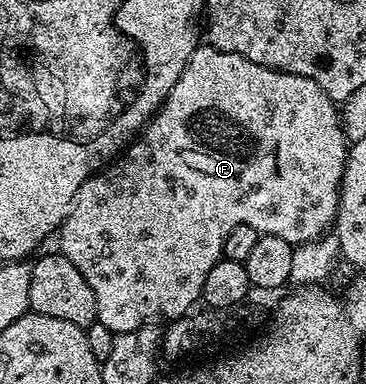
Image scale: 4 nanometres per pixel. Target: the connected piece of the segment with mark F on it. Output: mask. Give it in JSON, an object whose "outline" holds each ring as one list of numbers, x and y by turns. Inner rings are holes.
{"outline":[[200,45,189,57,181,77,177,77,177,85,173,85,162,107,142,128,138,138,118,158,83,182,75,195,75,202,71,204,70,213,63,218,63,224,57,232,58,250,69,257,85,281,89,281,89,289,93,289,93,301,97,301,95,317,98,323,105,325,105,329,120,335,138,327,182,319,195,302,200,302,205,277,209,269,213,269,213,265,223,258,225,237,229,237,236,225,253,225,260,228,262,234,281,237,293,245,318,240,332,230,339,209,348,150,349,140,343,132,340,108,336,100,329,98,321,85,317,85,317,81,309,81,309,77,297,77,293,73,274,71,237,53,225,53,210,45]]}

